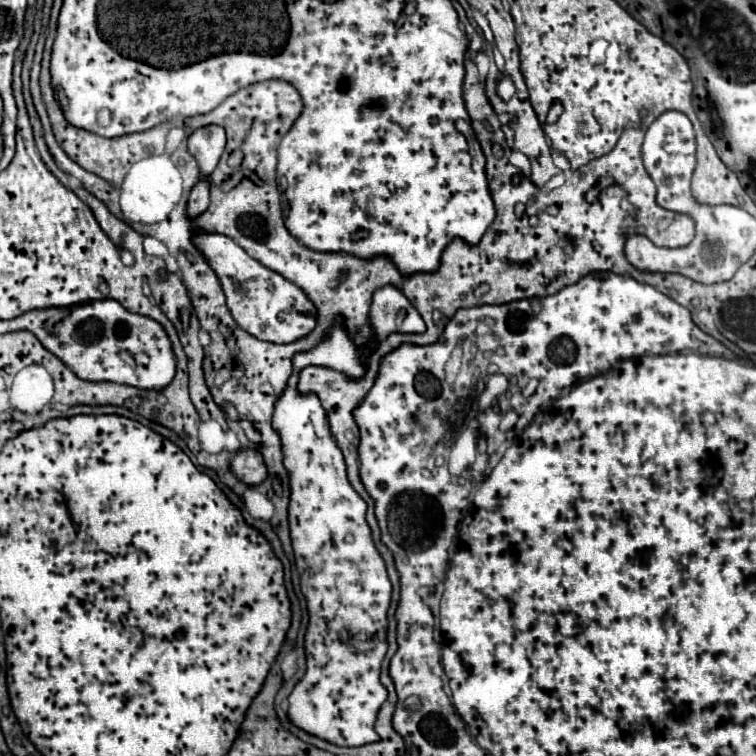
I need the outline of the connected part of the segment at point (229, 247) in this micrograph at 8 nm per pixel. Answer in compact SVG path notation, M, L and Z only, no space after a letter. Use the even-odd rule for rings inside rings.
M197 235L195 245L199 251L203 251L213 271L217 273L233 319L247 333L261 341L293 343L301 337L307 337L315 329L317 309L303 293L303 289L249 257L233 239L225 235Z

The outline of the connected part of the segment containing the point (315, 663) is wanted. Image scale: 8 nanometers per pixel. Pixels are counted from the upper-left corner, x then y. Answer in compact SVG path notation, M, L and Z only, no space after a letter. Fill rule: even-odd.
M337 319L319 347L295 355L295 371L273 415L273 427L281 435L283 461L289 471L289 529L301 575L301 591L309 609L309 627L305 633L307 671L289 695L287 713L299 729L327 739L333 745L347 747L379 741L373 725L381 703L387 699L387 689L379 681L379 667L387 651L385 633L391 581L365 521L367 503L347 481L345 459L331 437L325 411L313 393L301 395L295 385L297 373L307 365L331 367L359 379L365 373L361 353L369 355L369 351L359 351L347 337L343 321ZM355 641L371 641L373 645L369 651L359 651L353 645Z

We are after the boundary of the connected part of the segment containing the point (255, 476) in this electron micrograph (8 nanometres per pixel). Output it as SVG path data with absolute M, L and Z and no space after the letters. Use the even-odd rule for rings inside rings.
M241 449L235 453L231 461L231 471L235 471L237 479L243 479L249 487L259 485L267 479L267 465L257 449Z

